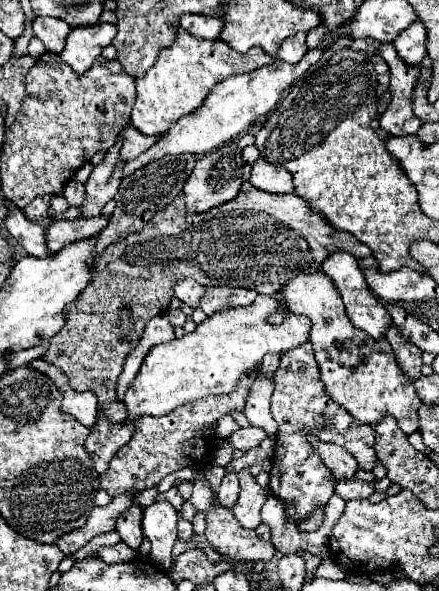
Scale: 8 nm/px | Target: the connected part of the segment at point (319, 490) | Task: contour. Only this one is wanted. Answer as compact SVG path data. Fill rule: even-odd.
M310 343L294 347L292 351L288 351L288 355L282 355L280 365L274 373L274 381L276 391L272 395L270 411L274 421L278 423L278 435L272 457L270 491L282 501L296 503L298 513L290 517L290 521L300 521L316 507L324 507L332 497L336 485L336 481L332 479L332 471L328 471L318 451L308 443L308 435L314 435L324 443L344 447L348 453L354 455L360 469L370 471L376 465L374 429L348 415L348 411L326 393Z

